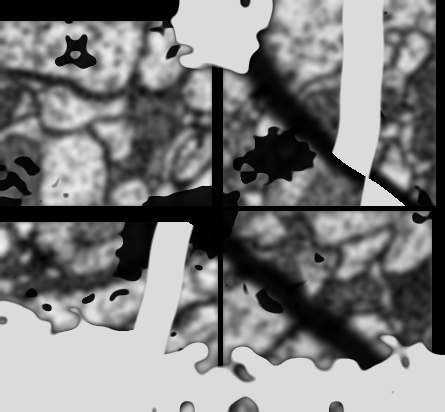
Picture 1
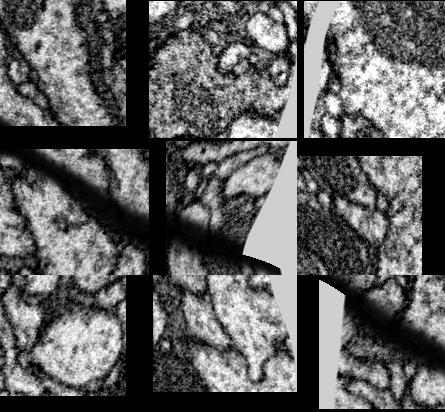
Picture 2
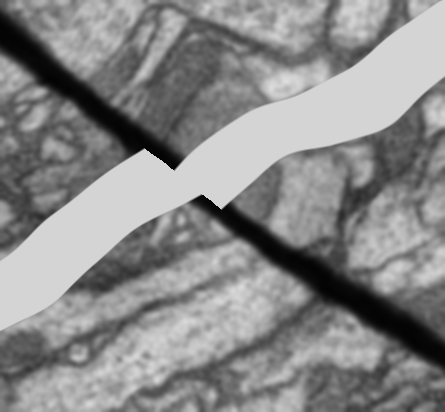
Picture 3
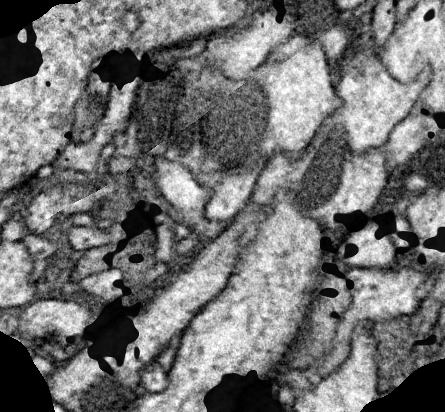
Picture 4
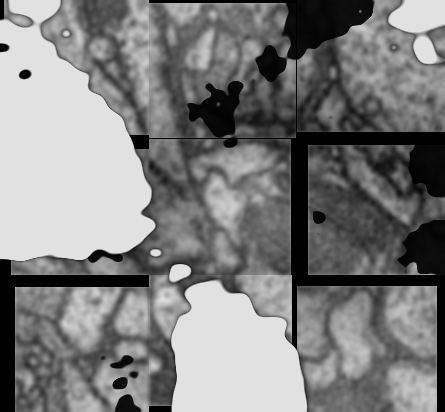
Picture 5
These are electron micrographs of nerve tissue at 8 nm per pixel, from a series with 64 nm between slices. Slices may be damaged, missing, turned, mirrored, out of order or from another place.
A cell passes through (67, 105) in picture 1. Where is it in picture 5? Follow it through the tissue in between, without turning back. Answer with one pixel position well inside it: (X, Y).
(355, 332)

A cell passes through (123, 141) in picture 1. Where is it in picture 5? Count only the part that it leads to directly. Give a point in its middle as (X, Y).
(318, 377)

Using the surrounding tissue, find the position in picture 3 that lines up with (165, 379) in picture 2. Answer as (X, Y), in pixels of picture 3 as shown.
(433, 318)

